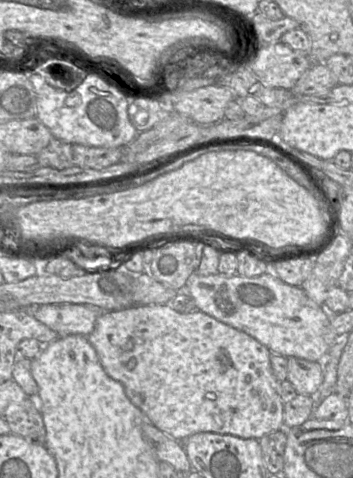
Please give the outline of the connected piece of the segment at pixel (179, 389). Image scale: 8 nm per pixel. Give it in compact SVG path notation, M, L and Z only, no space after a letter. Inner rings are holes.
M146 304L105 311L98 317L94 330L87 338L95 348L106 373L123 385L126 395L143 412L145 420L152 423L167 436L183 443L183 447L186 438L199 432L230 434L242 439L260 439L271 432L284 429L284 403L281 400L281 382L276 379L270 364L272 352L247 333L227 325L199 309L189 313L180 313L171 304Z

